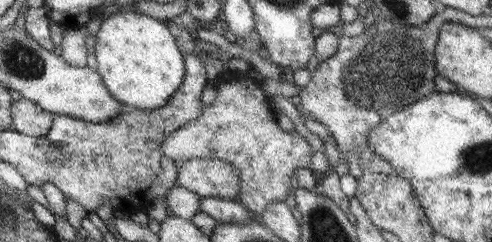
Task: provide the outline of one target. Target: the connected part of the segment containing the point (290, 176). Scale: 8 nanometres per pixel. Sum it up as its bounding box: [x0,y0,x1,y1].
[162,72,313,215]

